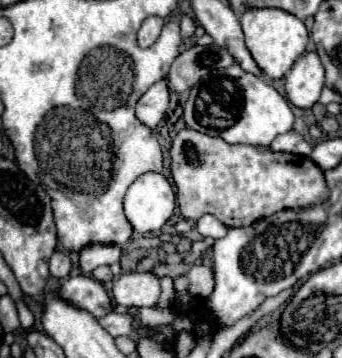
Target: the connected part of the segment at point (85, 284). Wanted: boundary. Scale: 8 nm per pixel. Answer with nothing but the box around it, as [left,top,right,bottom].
[59,274,113,318]

